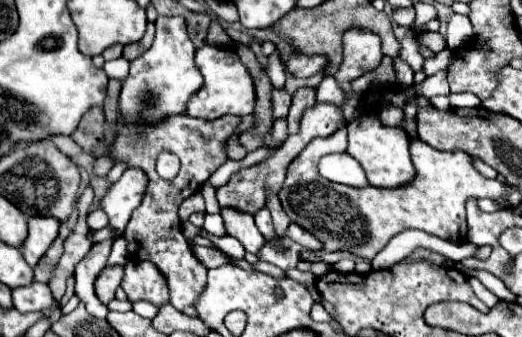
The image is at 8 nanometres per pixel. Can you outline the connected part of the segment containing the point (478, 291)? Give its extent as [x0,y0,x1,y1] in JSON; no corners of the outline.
[469,278,499,307]

